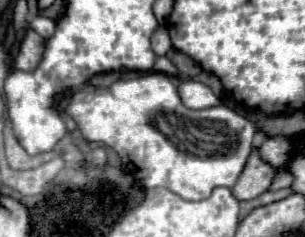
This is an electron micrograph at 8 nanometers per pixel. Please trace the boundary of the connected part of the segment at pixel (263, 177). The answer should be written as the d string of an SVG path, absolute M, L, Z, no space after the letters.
M254 150L238 178L238 182L232 186L232 194L236 200L252 200L256 196L260 196L262 192L268 190L272 178L274 178L276 170L262 162L258 156L258 150Z

